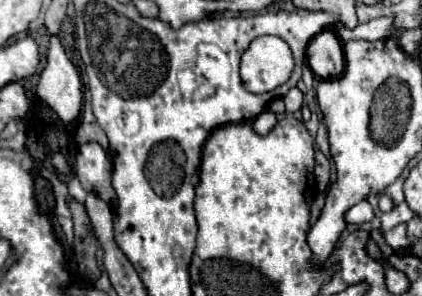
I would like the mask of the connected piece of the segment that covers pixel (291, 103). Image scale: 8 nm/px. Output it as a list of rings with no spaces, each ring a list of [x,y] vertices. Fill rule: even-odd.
[[[293,87],[293,89],[283,97],[283,101],[285,101],[285,105],[287,105],[287,113],[295,113],[297,109],[301,109],[303,93],[301,93],[297,87]]]

